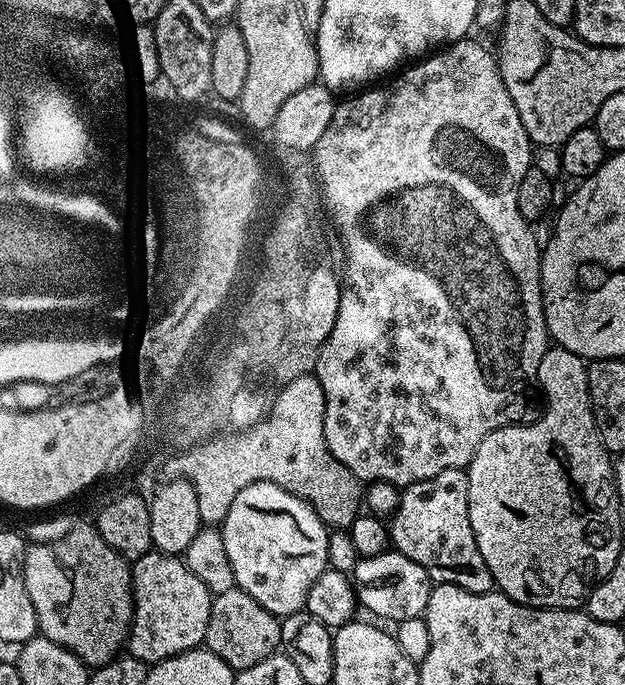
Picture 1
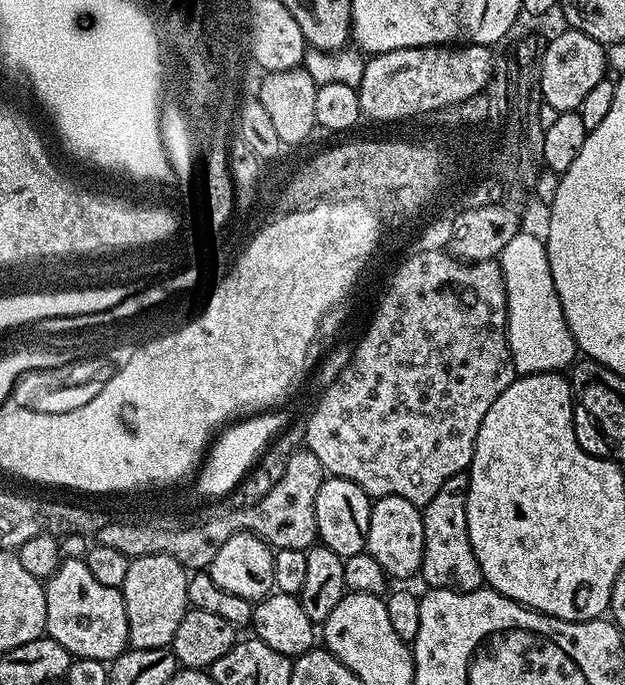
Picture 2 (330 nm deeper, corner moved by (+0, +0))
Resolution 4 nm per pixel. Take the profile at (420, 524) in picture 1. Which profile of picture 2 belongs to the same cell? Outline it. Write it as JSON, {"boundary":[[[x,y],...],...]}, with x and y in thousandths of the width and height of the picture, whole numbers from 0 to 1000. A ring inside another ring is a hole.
{"boundary":[[[738,692],[726,698],[714,698],[707,704],[707,715],[688,727],[688,733],[677,737],[678,755],[678,813],[672,822],[670,839],[678,841],[686,860],[718,858],[728,864],[757,864],[760,858],[774,853],[774,839],[765,826],[765,815],[758,815],[758,803],[752,797],[752,780],[746,768],[746,727],[749,726],[749,698]]]}

